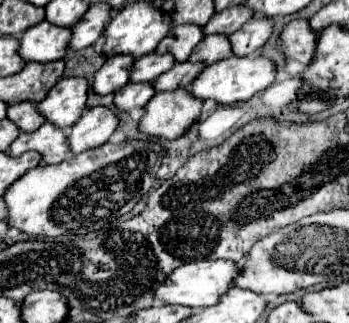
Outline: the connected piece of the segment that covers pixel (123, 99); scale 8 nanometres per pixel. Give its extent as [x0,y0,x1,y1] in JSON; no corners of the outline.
[113,82,153,112]

